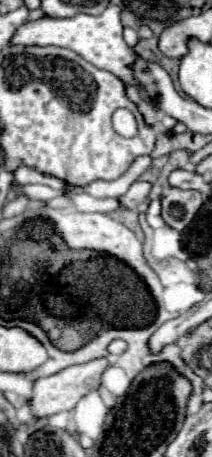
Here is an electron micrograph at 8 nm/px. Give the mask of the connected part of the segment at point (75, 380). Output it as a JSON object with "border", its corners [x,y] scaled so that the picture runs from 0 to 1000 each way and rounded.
{"border":[[[434,788],[406,796],[321,801],[226,827],[179,827],[132,875],[142,906],[170,915],[245,910],[292,897],[330,897],[358,880],[472,840],[472,823],[500,810],[500,788]]]}

